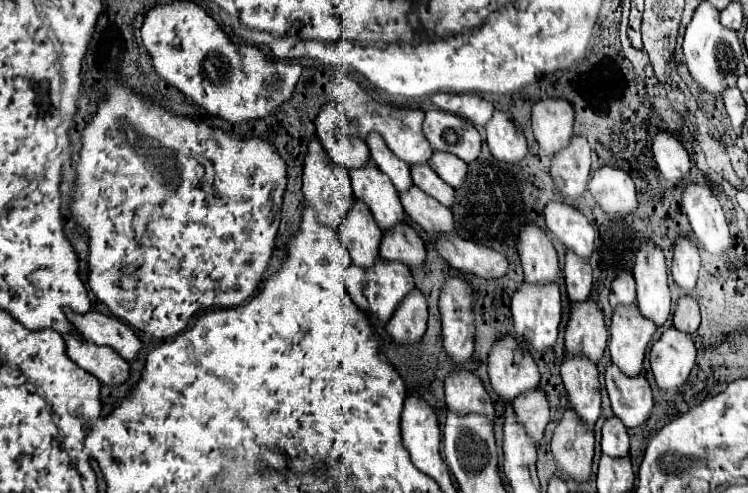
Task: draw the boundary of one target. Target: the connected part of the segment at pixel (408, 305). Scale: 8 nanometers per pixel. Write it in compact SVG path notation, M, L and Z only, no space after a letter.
M413 289L409 295L405 295L393 317L387 321L387 333L393 337L395 343L407 345L423 337L425 325L427 325L427 301L419 289Z

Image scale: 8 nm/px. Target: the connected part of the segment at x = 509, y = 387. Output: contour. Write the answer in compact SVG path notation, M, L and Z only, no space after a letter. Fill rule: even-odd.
M503 335L493 343L489 351L487 371L491 385L501 401L513 401L513 397L525 389L539 385L535 359L511 335Z

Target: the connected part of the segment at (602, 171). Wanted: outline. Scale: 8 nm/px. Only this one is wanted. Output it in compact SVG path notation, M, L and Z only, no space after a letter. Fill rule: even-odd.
M599 167L589 181L589 191L601 209L613 217L627 215L637 209L633 179L617 167Z

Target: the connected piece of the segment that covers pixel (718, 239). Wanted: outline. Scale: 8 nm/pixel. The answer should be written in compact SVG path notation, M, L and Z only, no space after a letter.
M687 181L683 185L683 207L701 247L715 255L729 249L727 221L715 193L707 183Z

